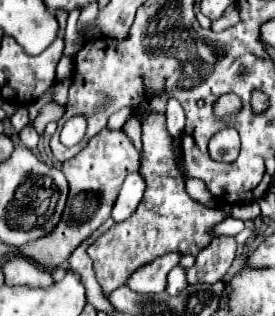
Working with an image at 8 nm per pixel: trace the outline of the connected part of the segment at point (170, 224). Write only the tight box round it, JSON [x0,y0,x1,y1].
[89,113,225,297]

